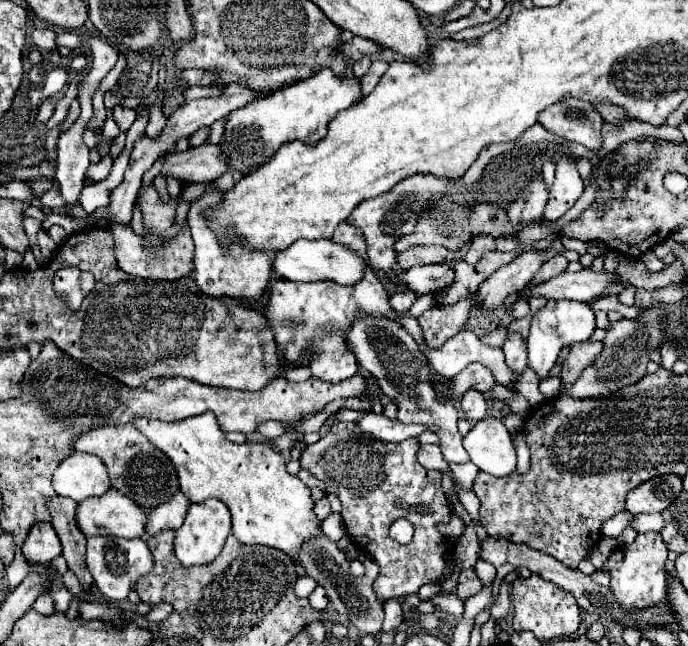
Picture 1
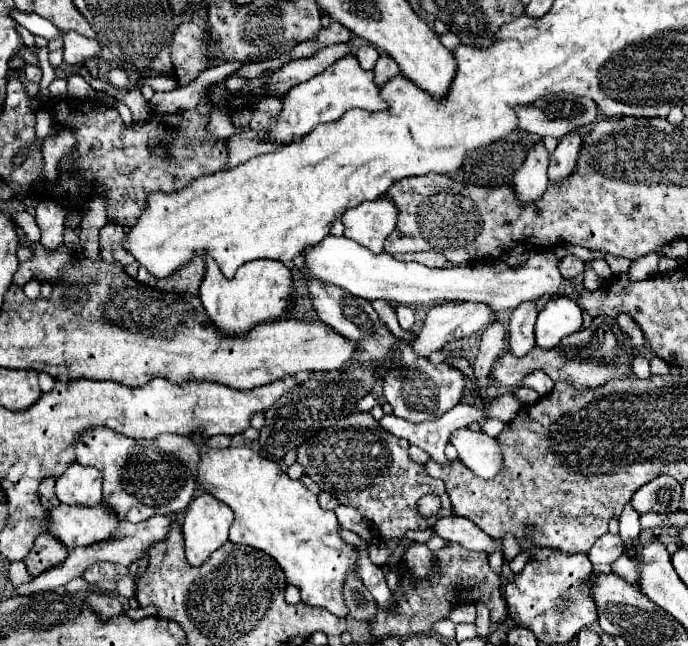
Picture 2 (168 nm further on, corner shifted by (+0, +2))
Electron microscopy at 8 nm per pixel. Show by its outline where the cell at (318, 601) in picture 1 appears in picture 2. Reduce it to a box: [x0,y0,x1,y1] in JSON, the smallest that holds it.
[192,435,358,617]

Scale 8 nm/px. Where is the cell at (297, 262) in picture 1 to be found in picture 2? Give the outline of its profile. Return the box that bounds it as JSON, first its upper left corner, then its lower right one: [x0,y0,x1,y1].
[302,235,576,311]

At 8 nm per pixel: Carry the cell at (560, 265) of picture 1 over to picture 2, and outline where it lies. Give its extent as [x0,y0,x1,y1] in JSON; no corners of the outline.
[560,255,586,279]

